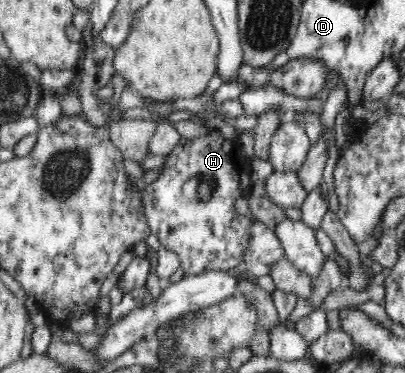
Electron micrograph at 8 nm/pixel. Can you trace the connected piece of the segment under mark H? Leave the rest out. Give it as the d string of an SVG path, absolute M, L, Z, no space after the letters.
M210 132L210 134L206 134L204 138L194 138L194 140L182 138L182 140L177 142L177 146L169 154L170 156L166 157L166 162L162 164L162 176L160 176L156 182L146 185L141 193L142 203L144 203L143 213L149 227L151 228L151 233L158 236L162 247L176 252L176 255L180 260L181 267L184 269L185 276L197 275L204 273L205 271L228 271L231 268L238 267L242 264L242 254L246 254L244 253L244 250L248 248L248 227L251 225L251 222L254 221L250 216L240 216L234 208L236 198L238 198L244 190L250 190L251 162L244 162L244 160L246 160L246 156L244 154L244 150L242 150L242 144L238 136L237 138L230 138L230 140L226 138L226 140L224 140L224 138L220 138L220 132Z

